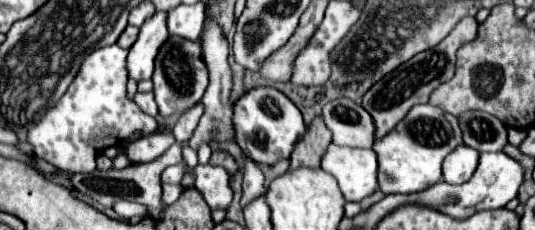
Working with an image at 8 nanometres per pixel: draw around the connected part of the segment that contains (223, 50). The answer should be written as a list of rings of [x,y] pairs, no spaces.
[[[207,19],[203,33],[201,33],[201,47],[203,47],[203,61],[209,69],[209,87],[203,95],[203,105],[205,105],[205,113],[199,121],[199,127],[193,131],[193,137],[189,139],[189,147],[191,149],[199,149],[201,143],[209,143],[211,139],[217,143],[227,143],[233,141],[235,143],[235,129],[233,129],[233,103],[229,101],[231,89],[233,89],[233,71],[229,65],[229,43],[227,37],[223,35],[219,23],[215,19]]]

